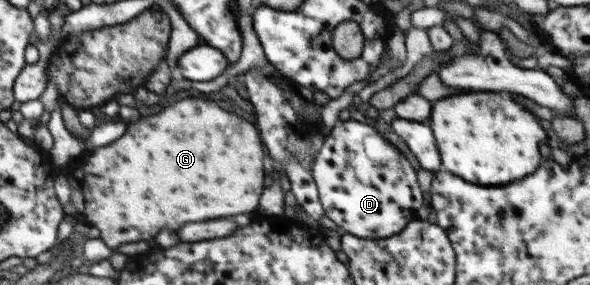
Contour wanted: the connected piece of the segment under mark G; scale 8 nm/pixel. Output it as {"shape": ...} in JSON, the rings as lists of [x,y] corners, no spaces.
{"shape":[[[185,98],[131,124],[129,132],[107,146],[94,149],[87,160],[79,156],[74,164],[54,168],[57,175],[66,177],[70,184],[70,204],[75,208],[73,217],[76,222],[99,229],[101,240],[112,250],[117,250],[120,244],[151,240],[163,228],[179,230],[187,222],[251,212],[259,206],[263,192],[263,156],[263,144],[253,124],[225,112],[211,100]]]}

